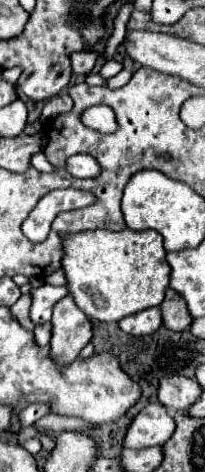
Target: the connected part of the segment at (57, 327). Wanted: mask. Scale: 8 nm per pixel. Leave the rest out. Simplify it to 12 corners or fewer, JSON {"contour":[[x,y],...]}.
{"contour":[[70,295],[54,305],[50,355],[62,369],[92,339]]}

